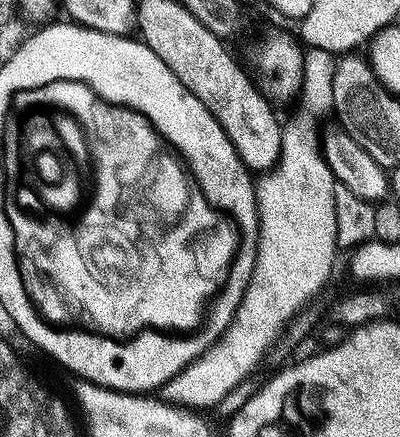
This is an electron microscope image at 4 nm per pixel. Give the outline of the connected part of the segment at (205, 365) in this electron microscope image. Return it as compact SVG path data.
M293 121L284 126L281 160L256 182L257 210L259 211L259 247L255 271L251 283L243 295L243 303L225 334L193 365L188 365L175 379L159 390L160 400L170 405L180 405L194 411L216 410L272 354L278 341L282 340L289 324L310 308L309 304L325 289L333 277L333 264L337 261L339 248L336 235L336 191L339 186L332 169L323 156L323 137L317 134L313 121Z

